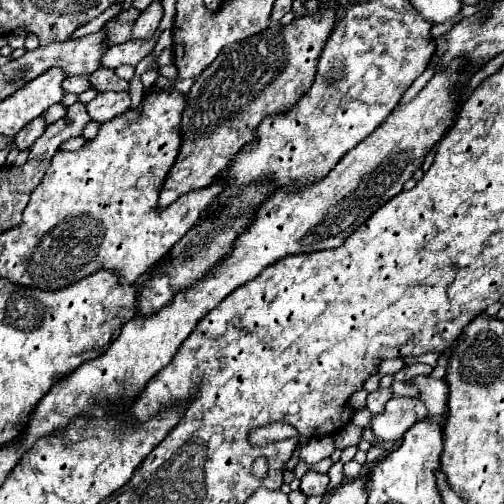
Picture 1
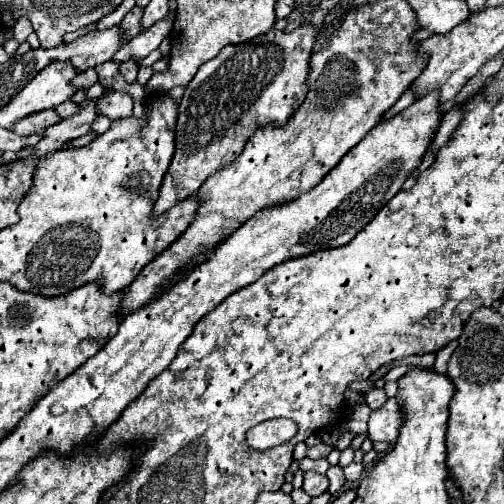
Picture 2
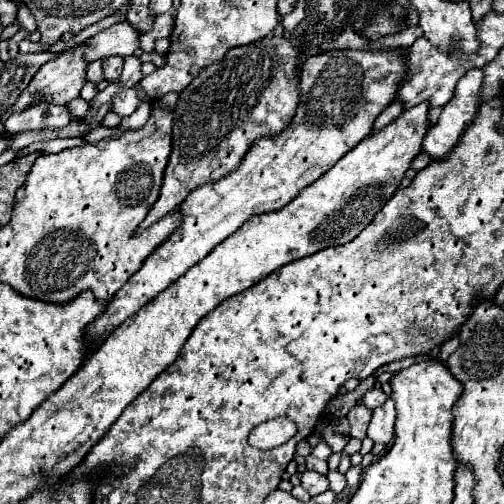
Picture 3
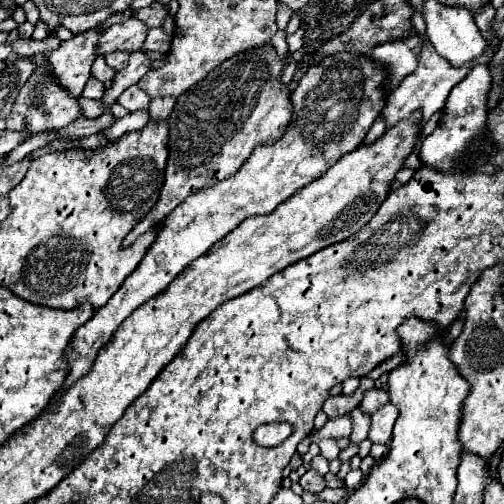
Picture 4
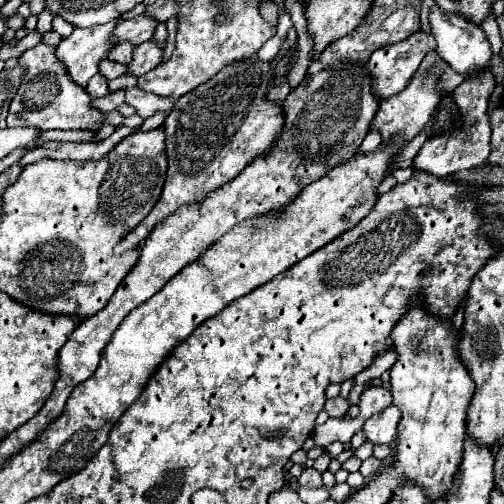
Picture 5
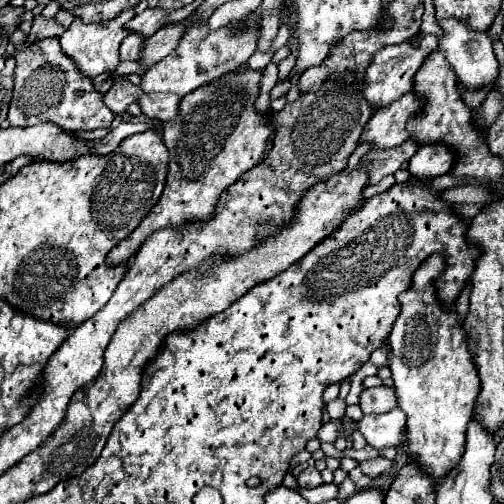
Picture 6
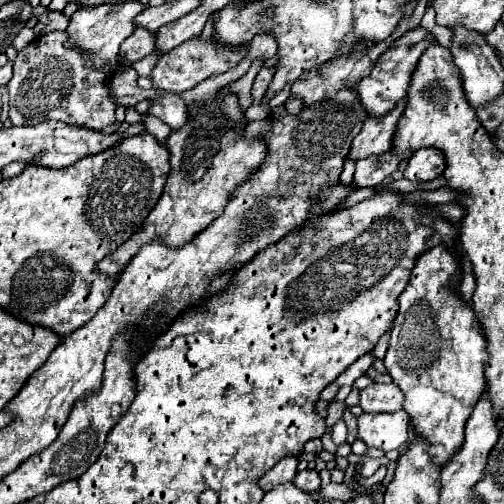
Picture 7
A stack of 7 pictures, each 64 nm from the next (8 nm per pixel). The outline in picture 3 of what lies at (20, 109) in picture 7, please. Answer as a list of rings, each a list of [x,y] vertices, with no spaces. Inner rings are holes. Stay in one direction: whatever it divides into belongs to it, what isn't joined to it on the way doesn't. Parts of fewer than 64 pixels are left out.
[[[38,104],[36,108],[28,108],[24,114],[14,114],[4,124],[8,132],[26,132],[26,130],[42,130],[42,128],[64,128],[72,120],[66,106],[56,104]]]

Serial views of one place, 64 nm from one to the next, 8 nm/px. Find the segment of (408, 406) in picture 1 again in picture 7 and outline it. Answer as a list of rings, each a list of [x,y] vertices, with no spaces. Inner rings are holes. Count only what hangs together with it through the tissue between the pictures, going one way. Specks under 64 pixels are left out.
[[[404,410],[392,414],[362,414],[358,418],[358,436],[368,446],[388,452],[406,442],[408,426],[410,416]]]

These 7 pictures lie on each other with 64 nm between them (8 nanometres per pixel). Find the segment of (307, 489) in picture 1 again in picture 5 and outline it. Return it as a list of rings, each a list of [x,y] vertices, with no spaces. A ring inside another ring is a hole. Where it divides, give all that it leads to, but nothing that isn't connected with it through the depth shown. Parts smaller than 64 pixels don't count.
[[[304,468],[302,476],[298,478],[298,484],[302,488],[322,488],[322,476],[314,468]]]

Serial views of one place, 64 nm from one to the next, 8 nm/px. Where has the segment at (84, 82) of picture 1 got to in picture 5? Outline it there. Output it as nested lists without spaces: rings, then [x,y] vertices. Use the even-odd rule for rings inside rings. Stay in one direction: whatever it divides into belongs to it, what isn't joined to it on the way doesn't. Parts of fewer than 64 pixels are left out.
[[[102,60],[98,74],[104,76],[104,78],[108,78],[108,80],[112,80],[112,78],[122,76],[126,70],[128,70],[128,68],[126,68],[124,64],[116,64],[116,62],[110,62],[110,60]]]

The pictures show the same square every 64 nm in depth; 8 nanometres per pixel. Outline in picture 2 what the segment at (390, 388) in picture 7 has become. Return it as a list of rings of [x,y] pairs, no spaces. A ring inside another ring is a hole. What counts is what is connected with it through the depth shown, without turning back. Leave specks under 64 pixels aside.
[[[374,388],[374,390],[366,392],[366,404],[368,404],[372,410],[378,410],[386,400],[388,400],[388,396],[386,396],[386,392],[384,392],[384,390]]]

